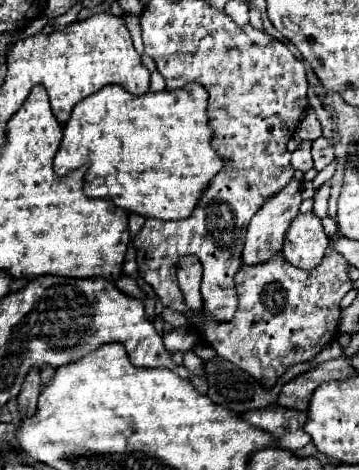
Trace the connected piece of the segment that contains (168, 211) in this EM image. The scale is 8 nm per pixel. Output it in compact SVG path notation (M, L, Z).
M187 83L177 91L147 93L143 97L133 97L119 85L107 85L75 105L71 119L63 129L61 147L53 159L55 173L65 177L77 167L89 165L85 177L89 179L85 185L85 195L113 199L117 207L143 217L155 217L163 221L187 219L199 203L203 191L225 165L211 145L213 129L209 127L207 99L207 91L197 83Z

